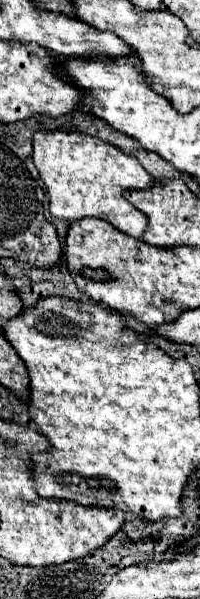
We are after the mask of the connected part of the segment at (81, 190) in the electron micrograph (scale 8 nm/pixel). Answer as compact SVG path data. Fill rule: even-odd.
M57 130L57 132L35 132L35 136L33 136L33 162L35 162L35 168L39 170L41 180L47 186L51 216L67 220L67 222L75 222L75 220L83 220L83 218L93 216L93 218L101 218L101 220L111 222L117 230L121 230L133 238L143 236L143 230L149 226L149 220L145 220L145 214L141 214L141 210L127 204L123 192L125 190L145 190L155 182L155 178L149 176L149 172L145 172L145 168L141 168L141 164L135 156L129 156L129 154L121 152L119 148L115 148L99 138L93 138L89 134Z

